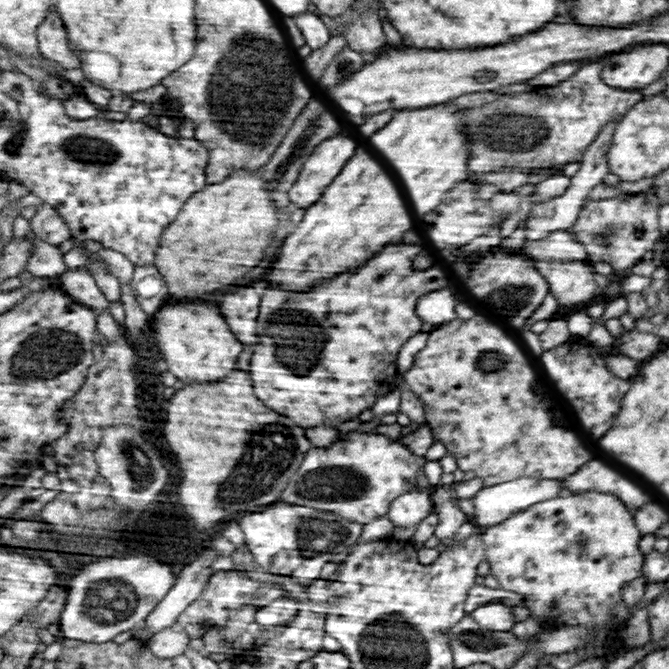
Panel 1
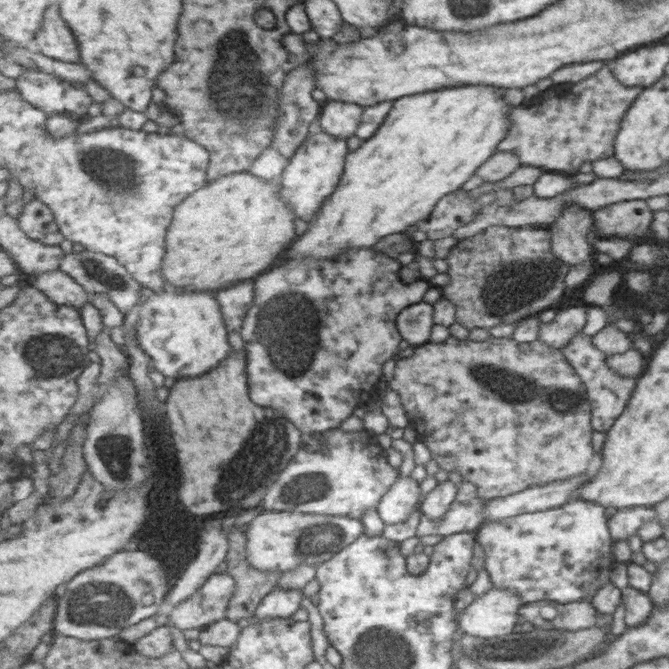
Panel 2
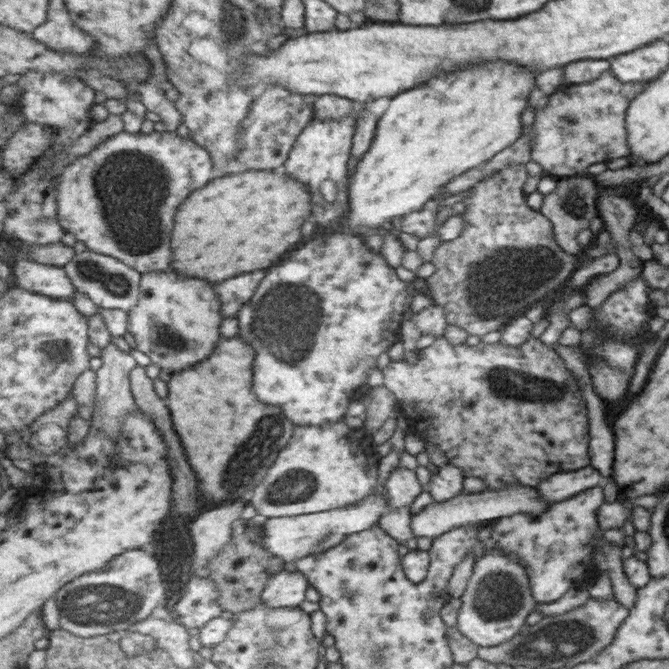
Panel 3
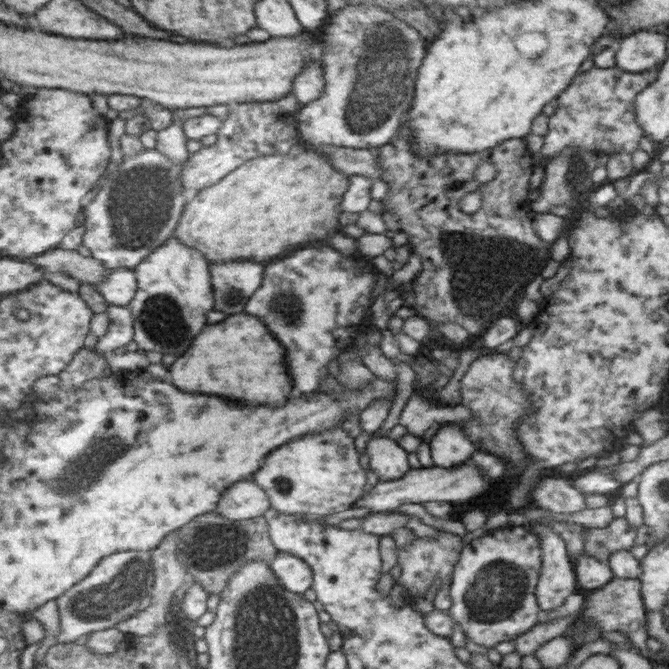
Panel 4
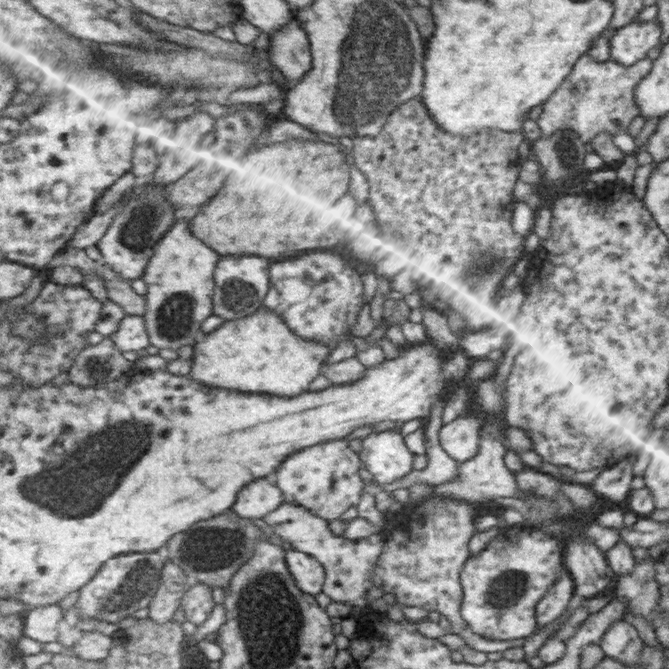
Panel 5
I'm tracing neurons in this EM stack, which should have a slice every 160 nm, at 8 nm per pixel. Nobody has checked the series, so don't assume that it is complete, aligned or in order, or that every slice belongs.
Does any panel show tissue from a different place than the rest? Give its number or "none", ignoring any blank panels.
none

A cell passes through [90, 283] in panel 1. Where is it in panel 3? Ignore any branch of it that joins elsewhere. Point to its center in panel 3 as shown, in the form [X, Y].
[51, 280]

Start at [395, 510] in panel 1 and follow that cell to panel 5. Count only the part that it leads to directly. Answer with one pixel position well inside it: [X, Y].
[386, 454]

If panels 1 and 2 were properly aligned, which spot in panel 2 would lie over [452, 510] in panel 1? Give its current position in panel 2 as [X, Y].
[443, 518]

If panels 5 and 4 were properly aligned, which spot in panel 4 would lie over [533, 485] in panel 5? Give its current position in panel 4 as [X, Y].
[526, 481]

